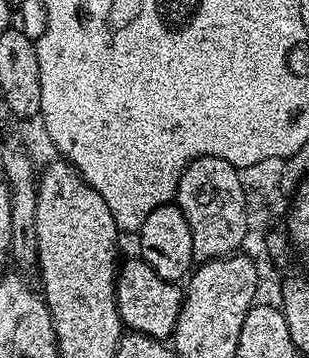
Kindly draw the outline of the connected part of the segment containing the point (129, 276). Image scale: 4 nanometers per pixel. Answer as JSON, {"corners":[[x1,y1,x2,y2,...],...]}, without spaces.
{"corners":[[141,258,127,260,118,265,115,278,115,305,124,329,166,341,174,337,177,318,183,309,184,289,178,283,161,278]]}

